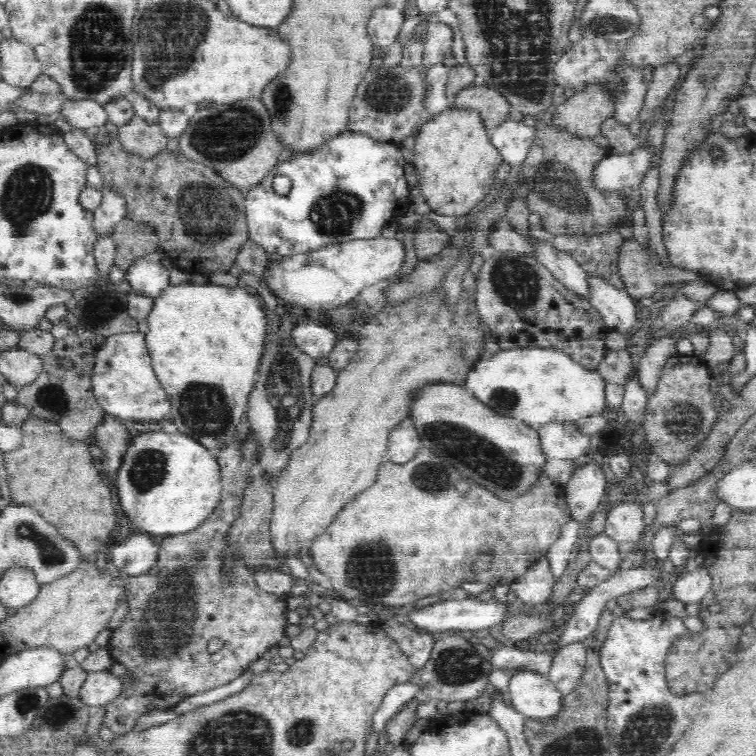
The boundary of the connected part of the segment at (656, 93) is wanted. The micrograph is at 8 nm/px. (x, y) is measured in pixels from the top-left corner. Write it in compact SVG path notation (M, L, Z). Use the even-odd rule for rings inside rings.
M669 63L660 67L655 67L650 71L648 86L648 96L646 102L642 104L639 112L641 118L648 118L653 114L658 106L662 106L674 93L674 84L680 75L679 64Z

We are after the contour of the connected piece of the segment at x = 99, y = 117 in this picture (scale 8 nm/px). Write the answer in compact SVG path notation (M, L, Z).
M94 100L66 101L59 109L59 114L76 129L102 127L108 122L103 105Z

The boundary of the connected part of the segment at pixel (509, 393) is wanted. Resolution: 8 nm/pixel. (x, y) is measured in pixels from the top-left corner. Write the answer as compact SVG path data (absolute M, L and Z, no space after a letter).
M512 348L492 356L485 356L472 366L464 387L494 412L521 420L532 429L540 429L548 422L572 422L588 416L608 415L604 395L606 381L597 371L591 372L572 360L570 356L552 348Z

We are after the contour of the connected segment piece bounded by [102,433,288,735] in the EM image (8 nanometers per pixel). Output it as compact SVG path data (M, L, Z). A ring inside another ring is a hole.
M248 433L246 440L238 442L237 439L238 436L234 442L214 452L221 472L222 494L212 516L193 531L163 539L159 544L156 566L147 575L130 577L125 584L128 612L122 624L112 631L107 646L113 662L125 666L132 678L121 678L124 688L112 702L104 705L106 715L102 718L103 725L116 735L132 731L136 720L144 714L150 714L154 710L172 710L189 696L240 678L254 660L258 660L269 648L278 645L285 636L288 607L284 597L258 588L252 579L251 571L244 563L236 564L233 579L227 579L227 576L223 575L222 556L227 548L226 534L230 532L234 520L239 517L243 492L251 483L254 458L258 456L255 436ZM212 638L220 638L225 642L215 653L210 653L207 649ZM118 716L125 716L125 721L118 723Z

